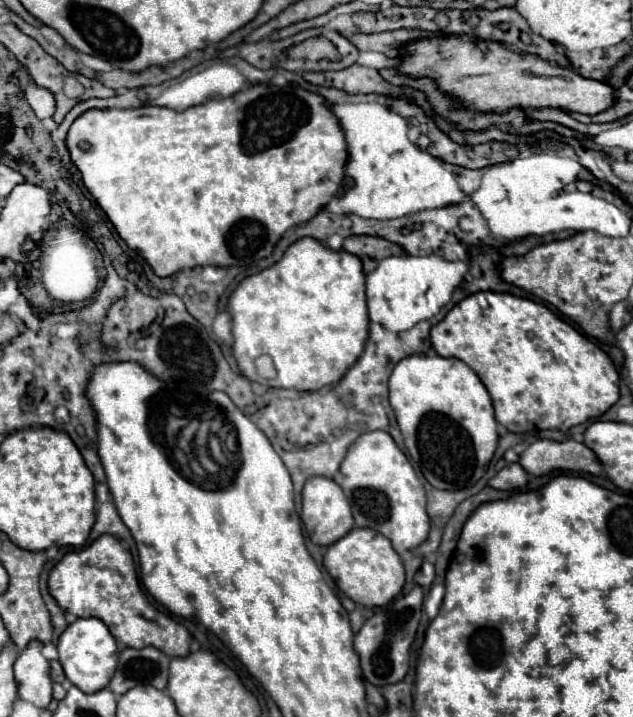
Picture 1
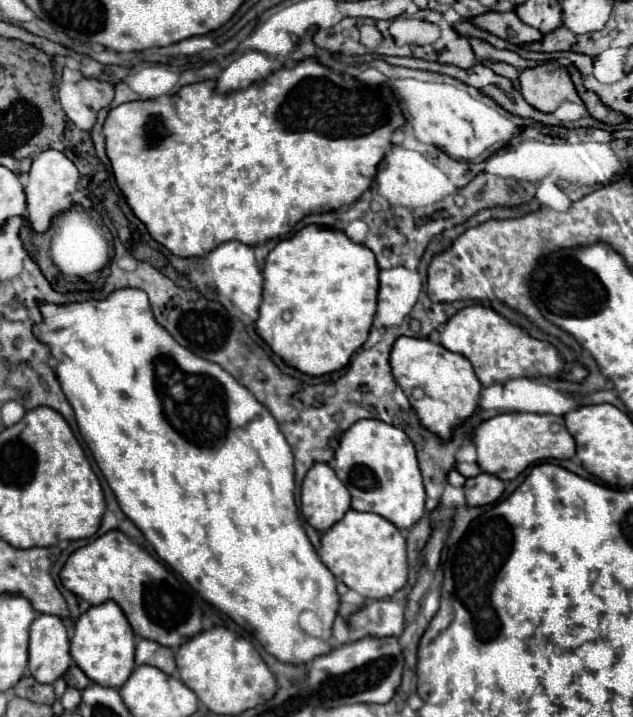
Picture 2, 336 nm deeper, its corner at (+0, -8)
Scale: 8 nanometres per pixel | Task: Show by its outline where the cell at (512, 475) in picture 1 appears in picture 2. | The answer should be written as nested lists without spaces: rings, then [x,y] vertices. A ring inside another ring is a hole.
[[[482,472],[476,478],[468,478],[464,484],[468,506],[484,506],[496,502],[504,492],[504,482],[494,474]]]

